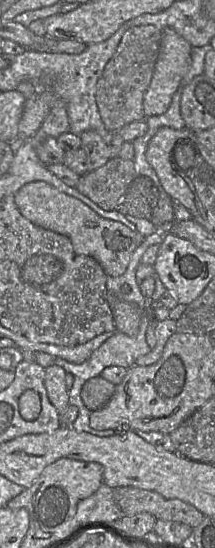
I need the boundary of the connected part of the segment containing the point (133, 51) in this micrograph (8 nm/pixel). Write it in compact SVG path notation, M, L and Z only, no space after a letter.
M154 25L129 28L103 69L96 85L96 104L104 126L118 131L123 126L144 120L143 99L148 89L161 45L162 30Z

